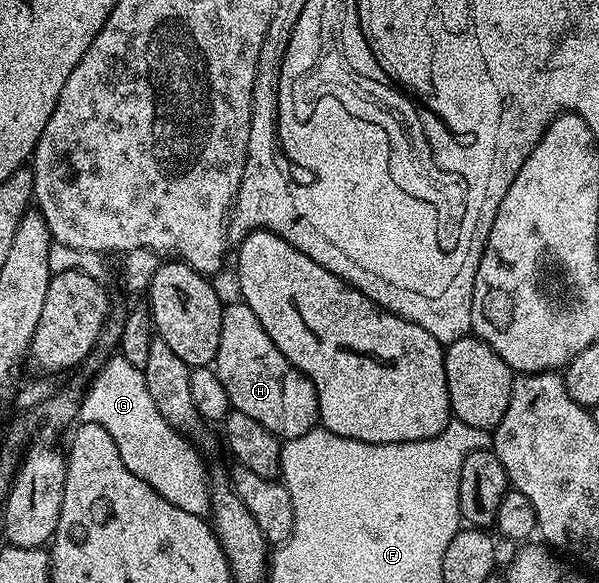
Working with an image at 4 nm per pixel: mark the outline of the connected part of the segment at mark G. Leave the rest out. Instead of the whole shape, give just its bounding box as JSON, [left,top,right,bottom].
[79,353,210,516]

